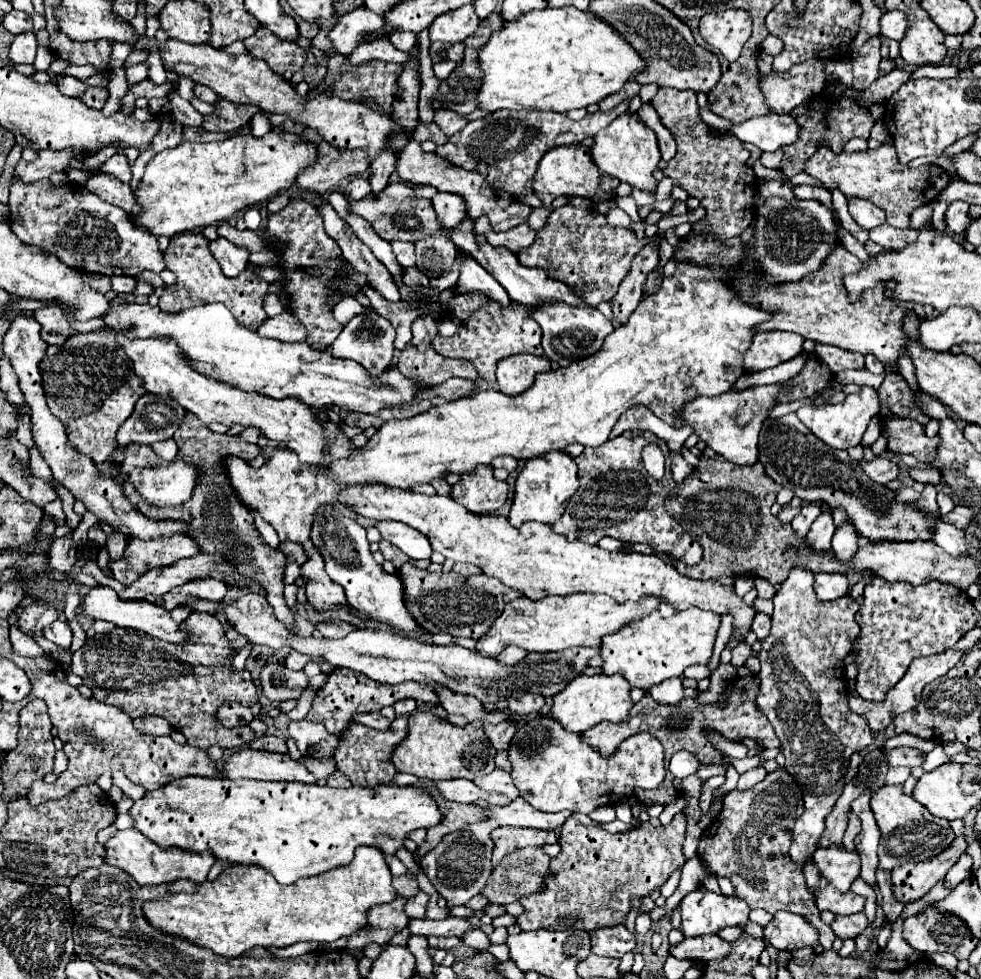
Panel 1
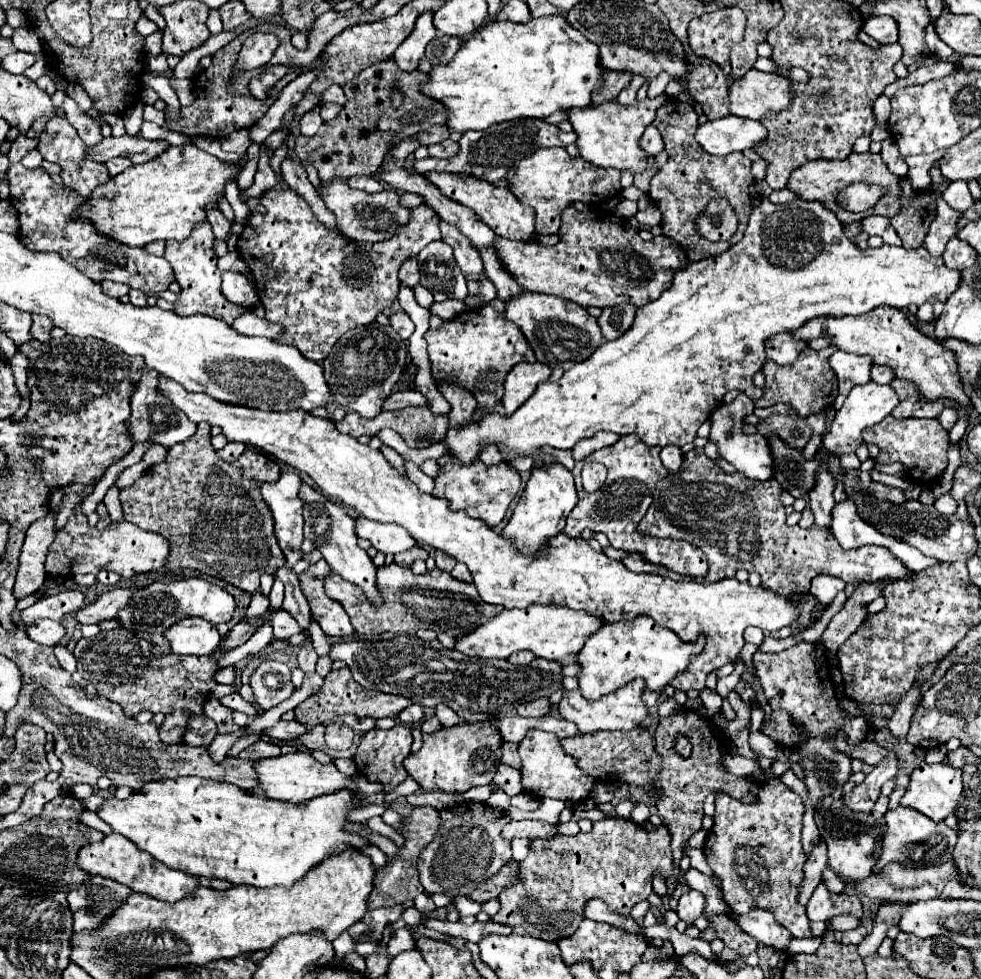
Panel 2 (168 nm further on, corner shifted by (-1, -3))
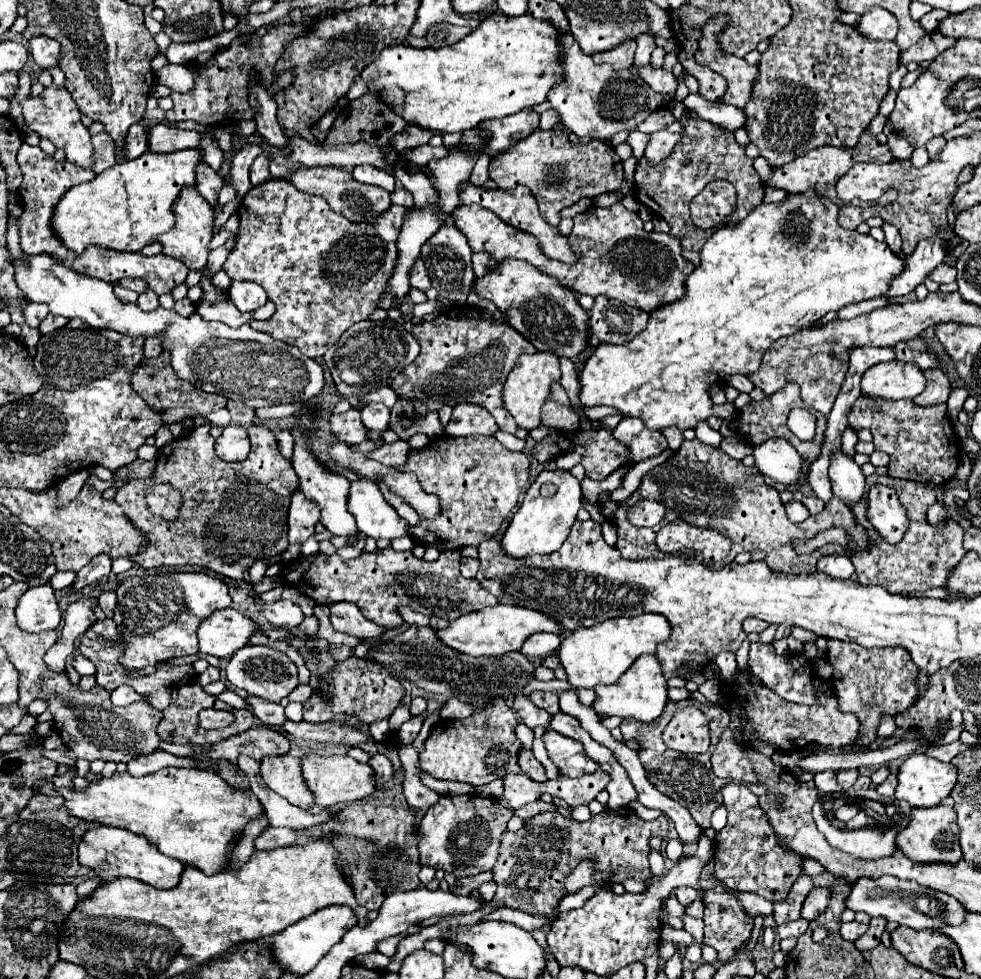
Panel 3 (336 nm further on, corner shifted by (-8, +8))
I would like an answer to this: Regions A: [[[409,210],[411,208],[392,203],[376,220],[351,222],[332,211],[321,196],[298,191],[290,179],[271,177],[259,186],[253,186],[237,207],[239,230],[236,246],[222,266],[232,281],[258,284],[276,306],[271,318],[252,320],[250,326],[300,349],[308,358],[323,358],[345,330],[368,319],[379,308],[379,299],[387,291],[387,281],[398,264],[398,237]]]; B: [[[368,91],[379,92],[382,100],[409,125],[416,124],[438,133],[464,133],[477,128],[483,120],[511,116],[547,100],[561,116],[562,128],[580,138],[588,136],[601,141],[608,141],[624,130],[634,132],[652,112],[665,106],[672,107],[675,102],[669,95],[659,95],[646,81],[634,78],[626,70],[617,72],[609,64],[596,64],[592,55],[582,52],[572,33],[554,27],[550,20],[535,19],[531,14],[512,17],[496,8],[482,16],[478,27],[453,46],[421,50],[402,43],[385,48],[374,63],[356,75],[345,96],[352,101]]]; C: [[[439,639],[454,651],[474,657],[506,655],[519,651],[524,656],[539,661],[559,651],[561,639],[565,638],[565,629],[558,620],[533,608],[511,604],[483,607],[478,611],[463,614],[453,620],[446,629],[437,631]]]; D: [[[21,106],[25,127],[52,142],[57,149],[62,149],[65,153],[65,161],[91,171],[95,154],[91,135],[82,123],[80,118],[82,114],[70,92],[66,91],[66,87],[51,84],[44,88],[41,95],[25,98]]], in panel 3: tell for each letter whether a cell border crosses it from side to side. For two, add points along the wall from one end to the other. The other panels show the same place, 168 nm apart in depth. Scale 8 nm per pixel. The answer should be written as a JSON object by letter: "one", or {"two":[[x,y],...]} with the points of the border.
{"A":"one","B":{"two":[[567,31],[559,39],[564,52],[561,61],[562,78],[549,90],[547,99]]},"C":{"two":[[561,638],[555,633],[548,631],[534,632],[523,642],[519,651]]},"D":"one"}

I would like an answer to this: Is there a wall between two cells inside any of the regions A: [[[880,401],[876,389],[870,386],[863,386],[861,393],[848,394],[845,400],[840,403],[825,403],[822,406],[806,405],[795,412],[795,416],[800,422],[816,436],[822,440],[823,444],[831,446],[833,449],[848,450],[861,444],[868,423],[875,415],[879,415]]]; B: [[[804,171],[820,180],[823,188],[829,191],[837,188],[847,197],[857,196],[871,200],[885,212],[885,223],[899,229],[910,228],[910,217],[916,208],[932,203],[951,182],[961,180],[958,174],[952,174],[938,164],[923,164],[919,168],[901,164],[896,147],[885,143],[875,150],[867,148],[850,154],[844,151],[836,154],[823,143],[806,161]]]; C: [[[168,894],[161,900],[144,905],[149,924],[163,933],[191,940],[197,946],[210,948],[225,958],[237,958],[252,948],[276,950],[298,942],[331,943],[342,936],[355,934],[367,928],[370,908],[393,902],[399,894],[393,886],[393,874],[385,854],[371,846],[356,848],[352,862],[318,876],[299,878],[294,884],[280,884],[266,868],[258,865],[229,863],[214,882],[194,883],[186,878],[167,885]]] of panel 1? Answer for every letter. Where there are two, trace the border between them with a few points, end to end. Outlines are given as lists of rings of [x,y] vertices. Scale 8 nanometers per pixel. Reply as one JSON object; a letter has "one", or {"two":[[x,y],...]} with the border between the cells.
{"A":"one","B":"one","C":"one"}

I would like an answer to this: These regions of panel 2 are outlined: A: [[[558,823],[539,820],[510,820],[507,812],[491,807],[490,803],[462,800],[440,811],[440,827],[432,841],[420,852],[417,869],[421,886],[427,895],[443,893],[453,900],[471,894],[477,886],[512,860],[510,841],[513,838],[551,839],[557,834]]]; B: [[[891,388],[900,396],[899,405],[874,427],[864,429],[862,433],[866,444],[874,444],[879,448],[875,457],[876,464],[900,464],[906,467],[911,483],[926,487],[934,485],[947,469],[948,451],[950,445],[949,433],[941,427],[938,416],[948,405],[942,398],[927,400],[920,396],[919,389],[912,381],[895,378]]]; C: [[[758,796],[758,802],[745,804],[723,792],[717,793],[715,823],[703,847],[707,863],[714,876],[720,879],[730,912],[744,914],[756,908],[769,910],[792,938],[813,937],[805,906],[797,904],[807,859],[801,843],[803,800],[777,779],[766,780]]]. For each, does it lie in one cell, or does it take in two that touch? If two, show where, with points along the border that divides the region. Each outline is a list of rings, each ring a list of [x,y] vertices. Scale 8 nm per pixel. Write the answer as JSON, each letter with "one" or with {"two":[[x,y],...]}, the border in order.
{"A":{"two":[[510,820],[501,831],[501,835],[509,842]]},"B":{"two":[[889,414],[897,418],[937,418]]},"C":"one"}

